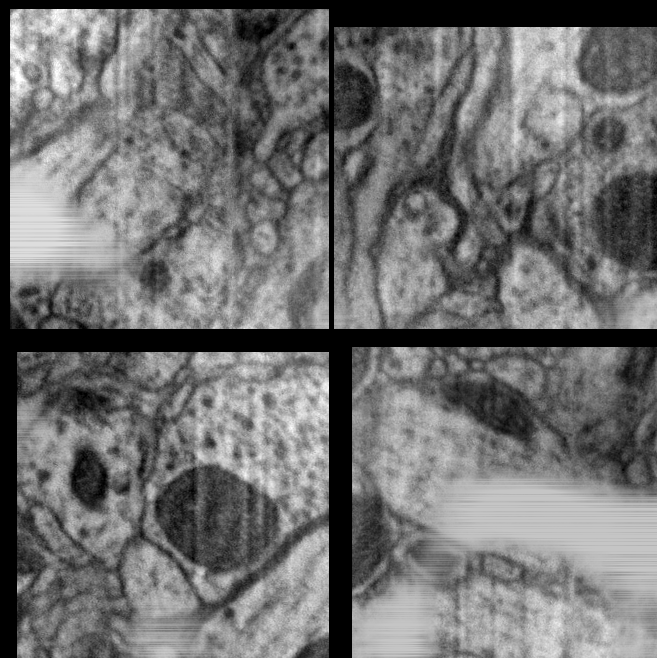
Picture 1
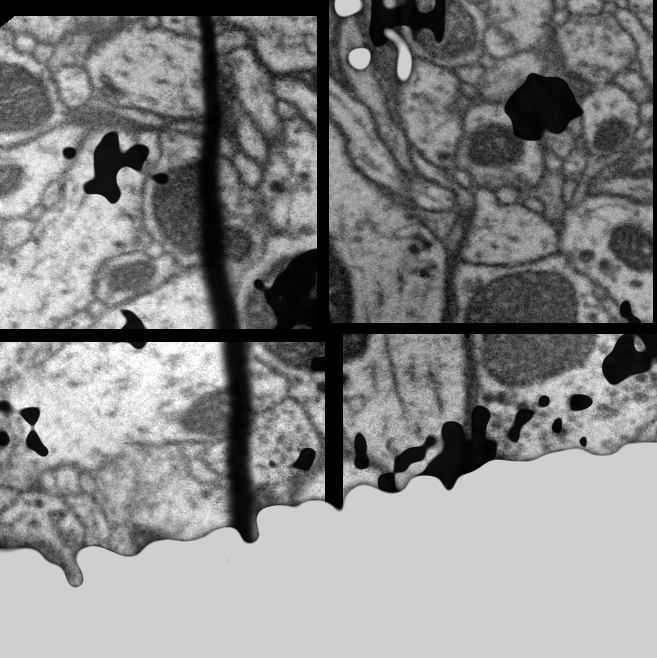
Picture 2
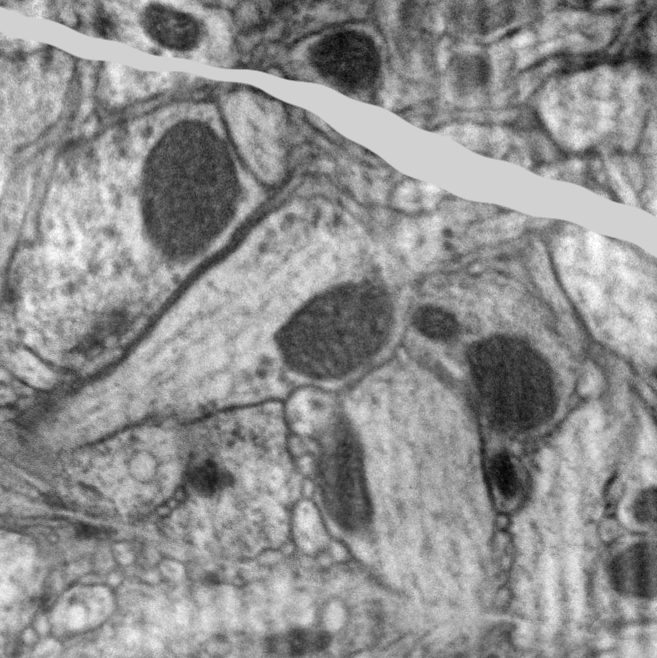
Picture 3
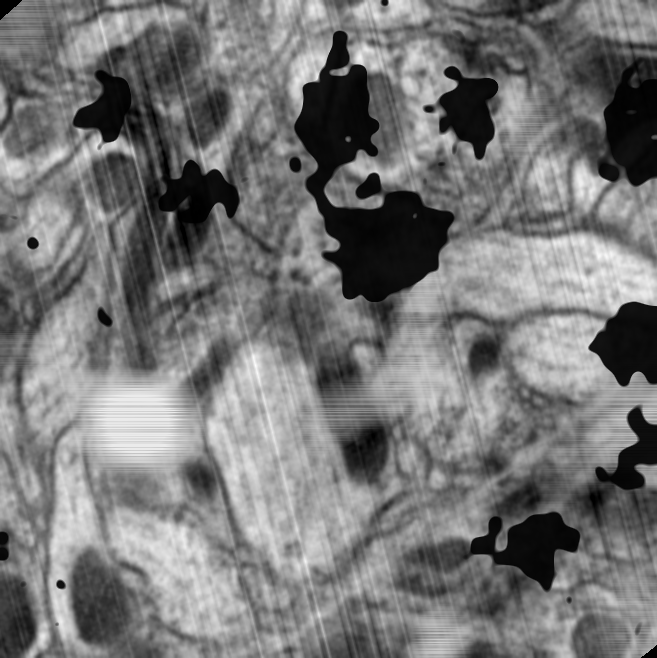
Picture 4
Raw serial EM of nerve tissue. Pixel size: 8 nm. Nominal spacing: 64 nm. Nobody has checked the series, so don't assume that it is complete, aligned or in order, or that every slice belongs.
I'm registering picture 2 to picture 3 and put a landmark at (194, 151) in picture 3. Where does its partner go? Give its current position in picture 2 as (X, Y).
(544, 296)

